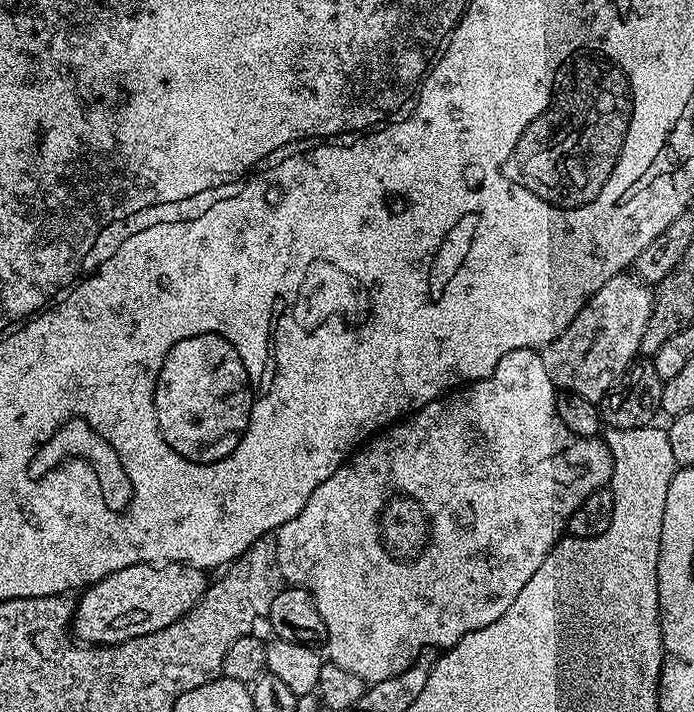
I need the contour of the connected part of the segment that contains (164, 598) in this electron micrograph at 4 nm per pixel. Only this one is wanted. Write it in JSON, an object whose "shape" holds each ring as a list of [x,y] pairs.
{"shape":[[[135,564],[126,566],[97,584],[83,589],[84,616],[94,618],[94,631],[109,645],[121,644],[130,638],[150,634],[170,626],[200,601],[210,583],[205,569],[192,564]]]}

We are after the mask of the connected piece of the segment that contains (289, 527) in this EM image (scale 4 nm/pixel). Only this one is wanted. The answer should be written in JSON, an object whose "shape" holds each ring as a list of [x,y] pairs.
{"shape":[[[537,349],[510,350],[510,354],[498,362],[494,374],[484,380],[473,380],[439,400],[431,400],[426,406],[377,432],[363,447],[353,451],[340,468],[334,470],[318,490],[314,490],[314,494],[310,494],[306,506],[302,506],[290,522],[276,529],[274,535],[281,577],[289,585],[305,588],[314,598],[314,606],[318,606],[318,614],[322,614],[322,622],[326,622],[327,659],[331,663],[342,666],[342,670],[350,670],[350,674],[358,674],[365,685],[371,686],[402,674],[402,670],[423,657],[420,655],[424,648],[453,648],[459,640],[466,638],[466,634],[482,630],[482,626],[490,626],[490,622],[498,622],[498,618],[510,610],[522,586],[530,582],[546,554],[550,554],[552,547],[565,535],[570,514],[574,514],[574,510],[578,510],[594,490],[605,487],[612,479],[612,455],[607,444],[591,436],[579,436],[562,426],[562,418],[558,418],[556,409],[557,391],[550,374],[546,374],[544,357]]]}

